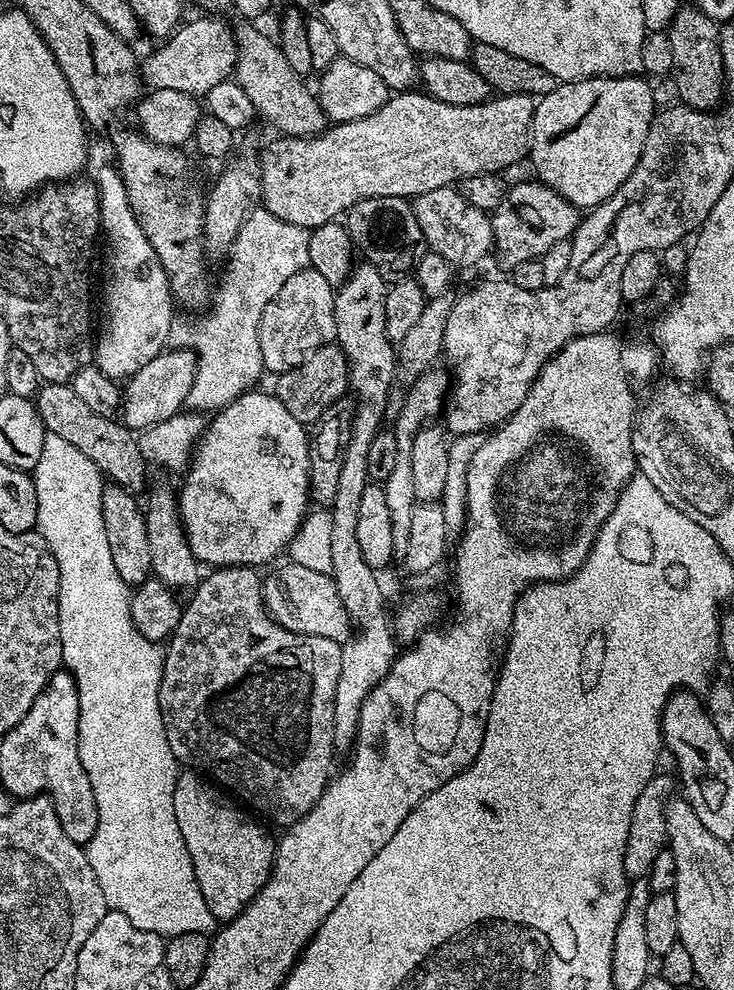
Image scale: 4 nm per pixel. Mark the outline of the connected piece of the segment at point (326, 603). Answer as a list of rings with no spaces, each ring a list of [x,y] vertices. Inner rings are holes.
[[[284,562],[281,568],[273,567],[269,576],[263,577],[264,604],[273,620],[294,634],[306,634],[318,638],[330,638],[335,644],[343,645],[352,635],[354,625],[348,617],[342,598],[338,598],[336,583],[329,574],[318,574],[306,566]]]

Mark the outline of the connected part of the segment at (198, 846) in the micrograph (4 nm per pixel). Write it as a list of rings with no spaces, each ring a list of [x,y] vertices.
[[[194,770],[181,771],[175,782],[174,794],[174,816],[178,821],[178,830],[182,830],[182,838],[186,842],[186,850],[190,850],[190,862],[194,862],[194,874],[198,878],[198,890],[202,890],[202,898],[206,898],[206,906],[208,907],[208,916],[214,918],[217,916],[220,922],[233,920],[238,913],[242,911],[247,904],[258,894],[258,890],[262,890],[262,886],[268,880],[268,874],[272,870],[272,860],[276,857],[276,846],[273,837],[268,837],[268,832],[259,824],[259,819],[251,820],[250,815],[245,809],[240,810],[230,799],[227,793],[224,793],[217,785],[209,782],[207,777]]]

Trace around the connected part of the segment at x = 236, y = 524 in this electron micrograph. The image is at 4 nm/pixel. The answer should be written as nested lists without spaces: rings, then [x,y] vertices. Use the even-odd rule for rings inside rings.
[[[258,391],[242,393],[211,417],[213,420],[205,427],[203,437],[194,449],[192,462],[183,477],[184,485],[178,488],[180,514],[188,530],[190,550],[194,550],[201,565],[213,569],[271,565],[271,560],[287,549],[310,512],[309,429],[286,410],[271,391]]]

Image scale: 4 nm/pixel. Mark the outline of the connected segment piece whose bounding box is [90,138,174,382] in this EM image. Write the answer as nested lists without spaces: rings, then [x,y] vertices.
[[[106,138],[93,143],[90,148],[90,173],[100,193],[100,230],[106,237],[112,239],[112,277],[108,280],[108,321],[104,329],[99,329],[94,340],[94,363],[97,368],[117,382],[127,381],[150,358],[165,351],[166,334],[169,333],[171,318],[174,313],[174,301],[170,282],[162,262],[158,262],[158,254],[154,254],[154,246],[150,246],[150,238],[142,230],[134,210],[130,206],[130,194],[126,194],[124,179],[120,176],[120,169],[114,159],[112,144]]]

